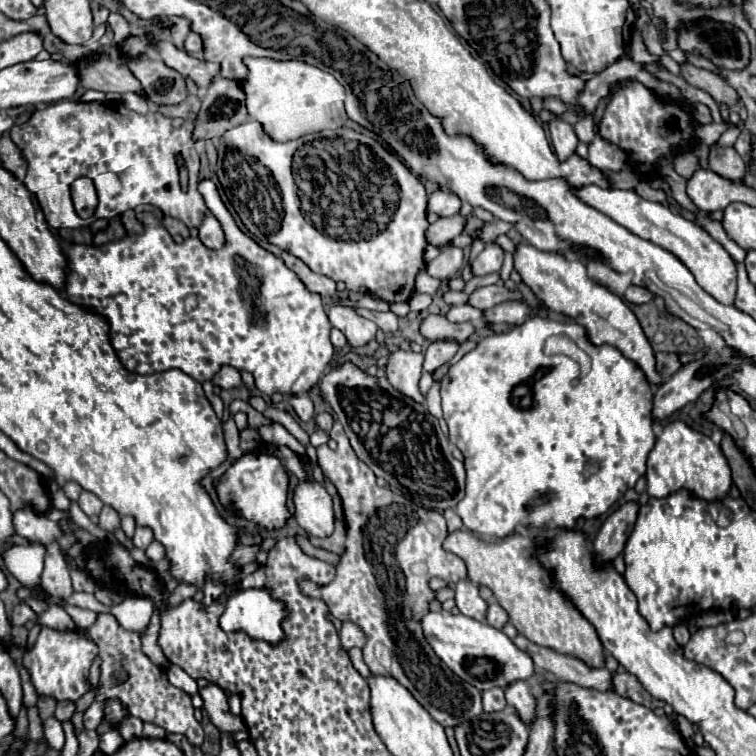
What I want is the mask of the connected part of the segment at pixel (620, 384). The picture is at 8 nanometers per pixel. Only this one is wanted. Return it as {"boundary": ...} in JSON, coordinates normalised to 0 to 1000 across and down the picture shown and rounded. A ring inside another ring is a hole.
{"boundary":[[[702,418],[697,426],[692,426],[689,431],[681,431],[673,439],[665,442],[652,442],[642,450],[634,452],[634,458],[615,468],[604,481],[599,481],[594,487],[594,492],[589,495],[589,500],[583,503],[583,532],[586,532],[586,553],[594,563],[594,579],[597,585],[612,598],[615,603],[615,622],[618,622],[618,653],[615,659],[604,667],[602,677],[607,680],[607,685],[612,688],[612,696],[628,706],[634,706],[636,712],[668,712],[673,706],[679,706],[681,701],[734,701],[734,698],[755,698],[761,696],[763,685],[784,685],[792,683],[798,677],[803,677],[832,646],[840,643],[840,638],[853,627],[853,611],[856,611],[856,601],[858,595],[866,590],[866,574],[861,569],[864,553],[861,553],[861,534],[864,534],[864,513],[856,505],[851,489],[829,476],[816,460],[811,458],[784,458],[784,452],[779,452],[779,447],[774,447],[774,434],[763,431],[763,426],[734,426],[729,421],[716,421],[716,418]],[[731,442],[753,442],[753,447],[774,466],[779,466],[782,476],[784,476],[784,489],[774,497],[774,500],[758,500],[750,495],[750,503],[739,503],[739,505],[718,505],[716,500],[710,503],[708,495],[718,489],[718,455],[724,450],[724,444]],[[782,616],[790,616],[790,622],[782,622]]]}

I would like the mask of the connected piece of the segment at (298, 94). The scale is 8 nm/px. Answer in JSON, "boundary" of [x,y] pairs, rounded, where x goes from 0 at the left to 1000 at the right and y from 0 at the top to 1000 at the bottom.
{"boundary":[[[324,77],[327,101],[319,106],[324,122],[327,148],[332,156],[345,161],[348,172],[364,188],[382,188],[411,175],[435,169],[451,169],[459,161],[456,151],[456,116],[440,103],[406,82],[366,82],[361,77]]]}

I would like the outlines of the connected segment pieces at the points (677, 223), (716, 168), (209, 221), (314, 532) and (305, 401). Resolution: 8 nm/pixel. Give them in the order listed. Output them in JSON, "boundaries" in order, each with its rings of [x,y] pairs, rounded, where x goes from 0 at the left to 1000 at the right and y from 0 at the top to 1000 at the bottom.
{"boundaries":[[[[776,243],[769,249],[755,249],[755,254],[774,267],[776,272],[792,278],[795,283],[806,286],[816,296],[827,299],[837,310],[861,317],[864,323],[885,331],[893,336],[919,365],[922,376],[938,386],[943,394],[948,394],[954,402],[970,402],[972,386],[975,386],[975,357],[967,339],[959,333],[959,328],[946,320],[930,302],[925,302],[919,294],[903,288],[901,283],[893,283],[888,275],[858,267],[843,259],[837,251],[816,251],[816,249],[795,249],[790,243]]],[[[940,196],[938,201],[938,222],[967,241],[983,241],[985,235],[985,214],[972,201],[972,196]]],[[[276,283],[276,286],[269,291],[269,296],[263,299],[263,315],[266,315],[266,320],[269,320],[274,328],[279,328],[279,331],[290,331],[290,328],[295,325],[298,310],[295,310],[295,302],[292,302],[292,296],[287,294],[284,286]]],[[[414,632],[398,638],[388,656],[393,693],[417,712],[433,712],[443,701],[440,664],[433,648]]],[[[388,524],[385,532],[388,532],[388,540],[393,542],[393,548],[396,548],[398,556],[409,558],[414,553],[414,534],[411,534],[409,524]]]]}

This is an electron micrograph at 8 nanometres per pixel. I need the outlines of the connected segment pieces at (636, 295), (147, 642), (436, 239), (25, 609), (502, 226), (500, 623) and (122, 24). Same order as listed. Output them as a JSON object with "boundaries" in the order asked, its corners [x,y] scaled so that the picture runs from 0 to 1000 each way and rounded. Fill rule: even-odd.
{"boundaries":[[[[832,378],[827,386],[827,397],[835,402],[853,402],[864,397],[864,386],[848,381],[848,378]]],[[[205,807],[202,820],[200,820],[200,828],[197,828],[194,839],[187,844],[187,860],[192,860],[192,865],[197,868],[197,873],[200,873],[205,881],[224,884],[224,873],[218,870],[218,865],[216,865],[213,857],[208,854],[208,836],[210,836],[210,810]]],[[[610,283],[599,286],[599,288],[581,288],[578,294],[567,296],[562,315],[567,323],[589,323],[597,315],[602,315],[604,310],[610,310],[615,299],[615,288]]],[[[30,795],[25,796],[17,808],[15,810],[15,827],[30,828],[37,821],[42,821],[48,817],[49,812],[41,807],[41,804]]],[[[655,291],[655,294],[639,299],[639,310],[636,310],[636,315],[639,315],[642,320],[652,320],[660,310],[671,310],[676,302],[679,302],[679,296],[673,296],[673,294],[663,294],[663,291]]],[[[649,796],[647,799],[647,807],[644,807],[644,825],[663,833],[668,825],[673,823],[673,815],[671,810],[665,810],[665,804],[657,799],[657,796]],[[668,812],[668,815],[665,815]]],[[[144,19],[144,26],[142,26],[142,32],[147,34],[147,40],[152,42],[152,58],[157,58],[157,56],[163,56],[171,45],[173,45],[173,40],[171,40],[171,32],[168,32],[168,26],[160,21],[160,19]]]]}

